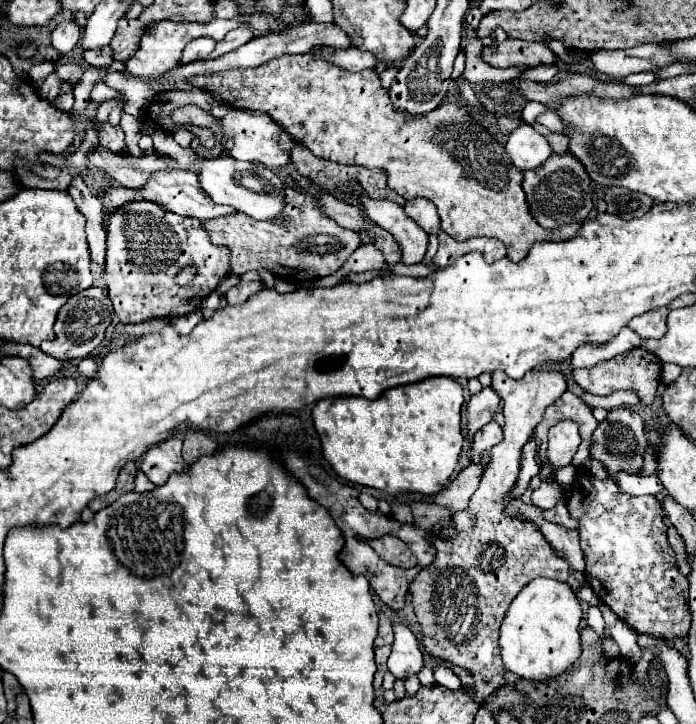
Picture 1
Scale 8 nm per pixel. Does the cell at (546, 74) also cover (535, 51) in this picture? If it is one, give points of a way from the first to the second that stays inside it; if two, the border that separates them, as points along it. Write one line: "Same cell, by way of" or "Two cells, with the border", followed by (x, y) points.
Two cells, with the border (521, 70), (528, 68), (537, 68), (538, 66), (543, 65), (559, 65)

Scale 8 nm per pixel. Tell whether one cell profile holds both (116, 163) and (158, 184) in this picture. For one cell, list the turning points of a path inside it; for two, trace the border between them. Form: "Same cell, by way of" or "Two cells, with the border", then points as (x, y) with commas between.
Two cells, with the border (114, 183), (126, 188), (140, 189), (148, 183), (148, 180), (150, 179), (152, 172), (157, 172), (158, 170), (166, 169)

